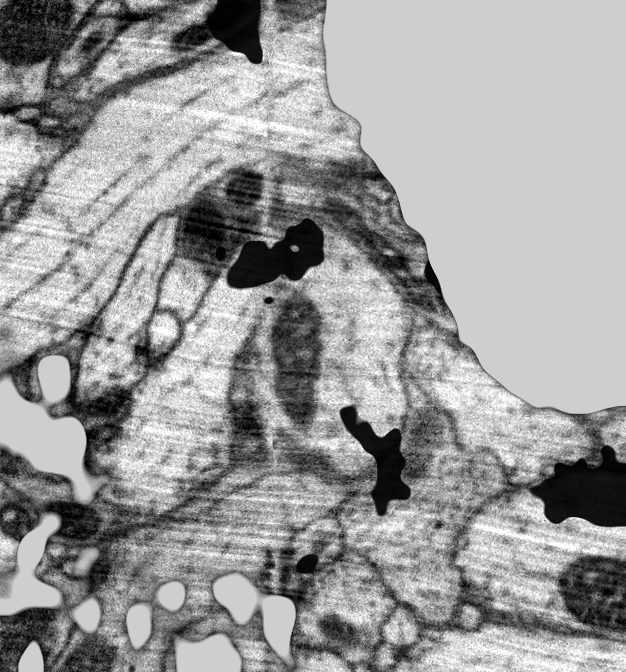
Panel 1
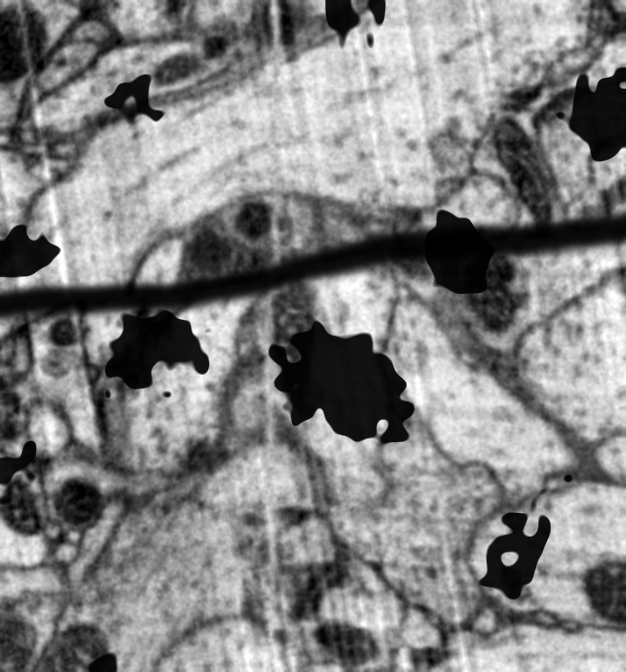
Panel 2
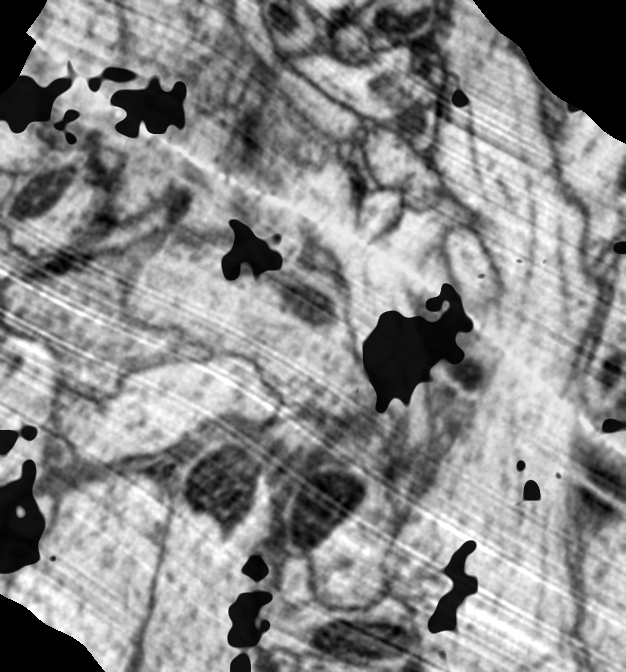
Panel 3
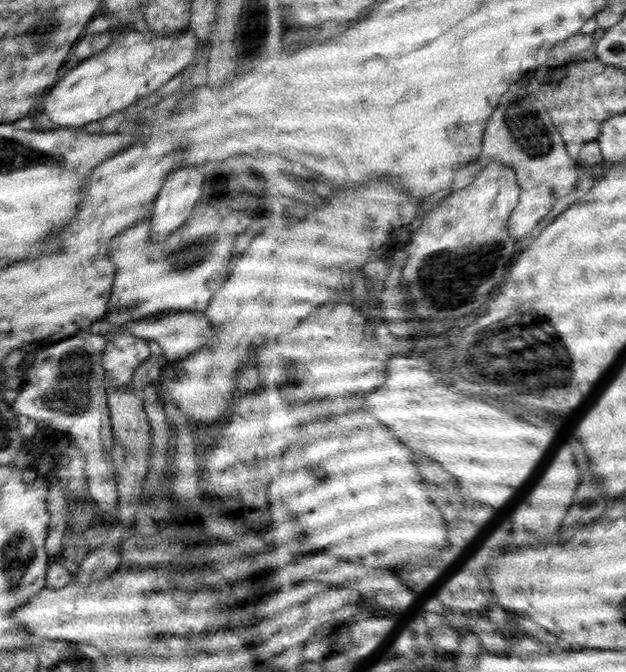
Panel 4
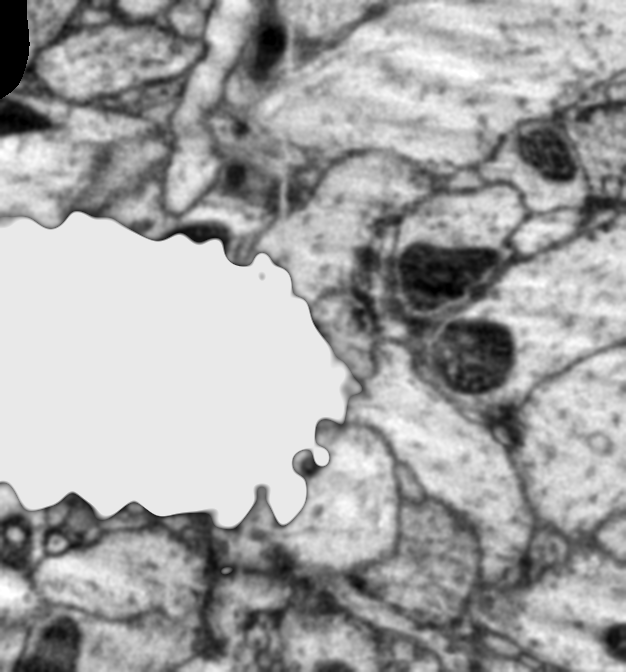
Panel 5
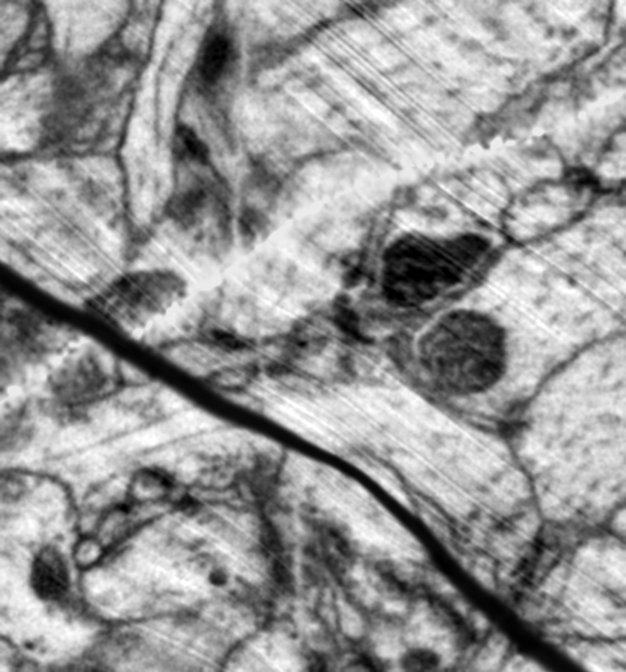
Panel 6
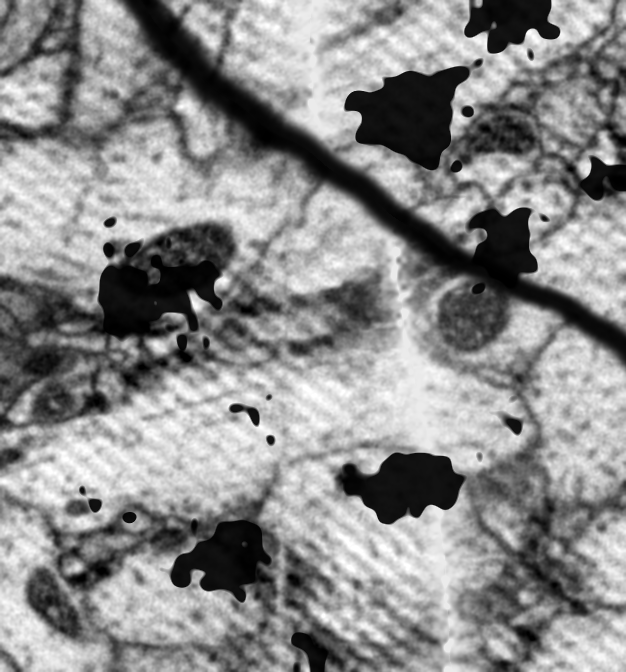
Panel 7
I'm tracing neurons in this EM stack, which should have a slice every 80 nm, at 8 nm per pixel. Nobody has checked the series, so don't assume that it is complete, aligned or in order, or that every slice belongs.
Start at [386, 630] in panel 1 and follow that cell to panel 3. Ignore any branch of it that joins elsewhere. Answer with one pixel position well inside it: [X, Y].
[0, 266]

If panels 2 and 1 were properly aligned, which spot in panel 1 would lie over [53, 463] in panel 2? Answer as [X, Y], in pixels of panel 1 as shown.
[47, 490]

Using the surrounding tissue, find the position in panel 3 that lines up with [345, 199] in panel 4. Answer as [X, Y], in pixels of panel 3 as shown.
[438, 451]

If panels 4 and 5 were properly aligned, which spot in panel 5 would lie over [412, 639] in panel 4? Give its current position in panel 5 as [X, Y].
[363, 656]

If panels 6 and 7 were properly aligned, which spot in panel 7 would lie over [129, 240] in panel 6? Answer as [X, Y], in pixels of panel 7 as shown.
[177, 198]

